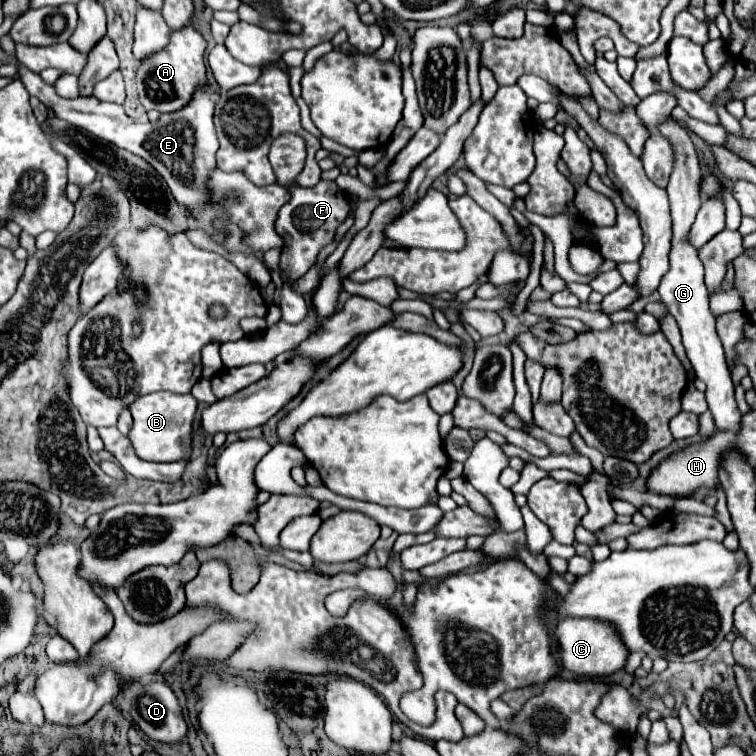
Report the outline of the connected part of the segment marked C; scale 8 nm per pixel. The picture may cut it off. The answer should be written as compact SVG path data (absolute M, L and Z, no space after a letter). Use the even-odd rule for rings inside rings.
M586 618L562 620L554 630L554 640L558 642L558 656L562 668L584 678L600 678L614 674L622 670L628 656L626 646L618 642L618 634L614 634L610 626L602 626L600 622L590 622Z

